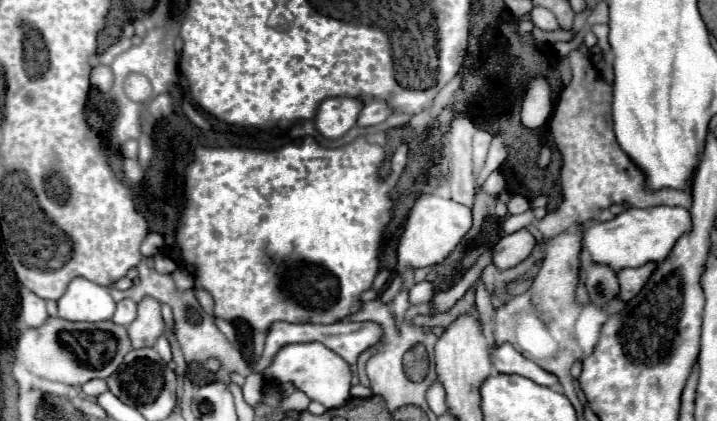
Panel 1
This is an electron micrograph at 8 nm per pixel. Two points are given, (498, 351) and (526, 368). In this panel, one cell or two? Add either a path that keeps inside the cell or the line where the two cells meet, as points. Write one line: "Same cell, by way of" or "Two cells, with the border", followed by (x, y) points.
Same cell, by way of (515, 355)

